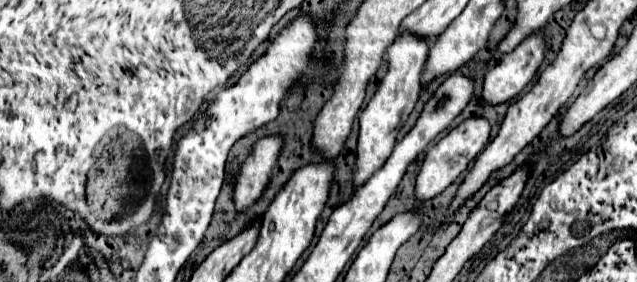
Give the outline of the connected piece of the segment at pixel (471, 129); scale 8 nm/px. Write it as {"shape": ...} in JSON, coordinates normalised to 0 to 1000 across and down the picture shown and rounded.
{"shape":[[[735,418],[713,461],[706,461],[684,518],[678,518],[662,574],[662,596],[653,624],[653,667],[650,667],[650,702],[656,716],[678,709],[691,681],[697,681],[732,596],[735,582],[763,525],[769,482],[769,440],[760,418]]]}

